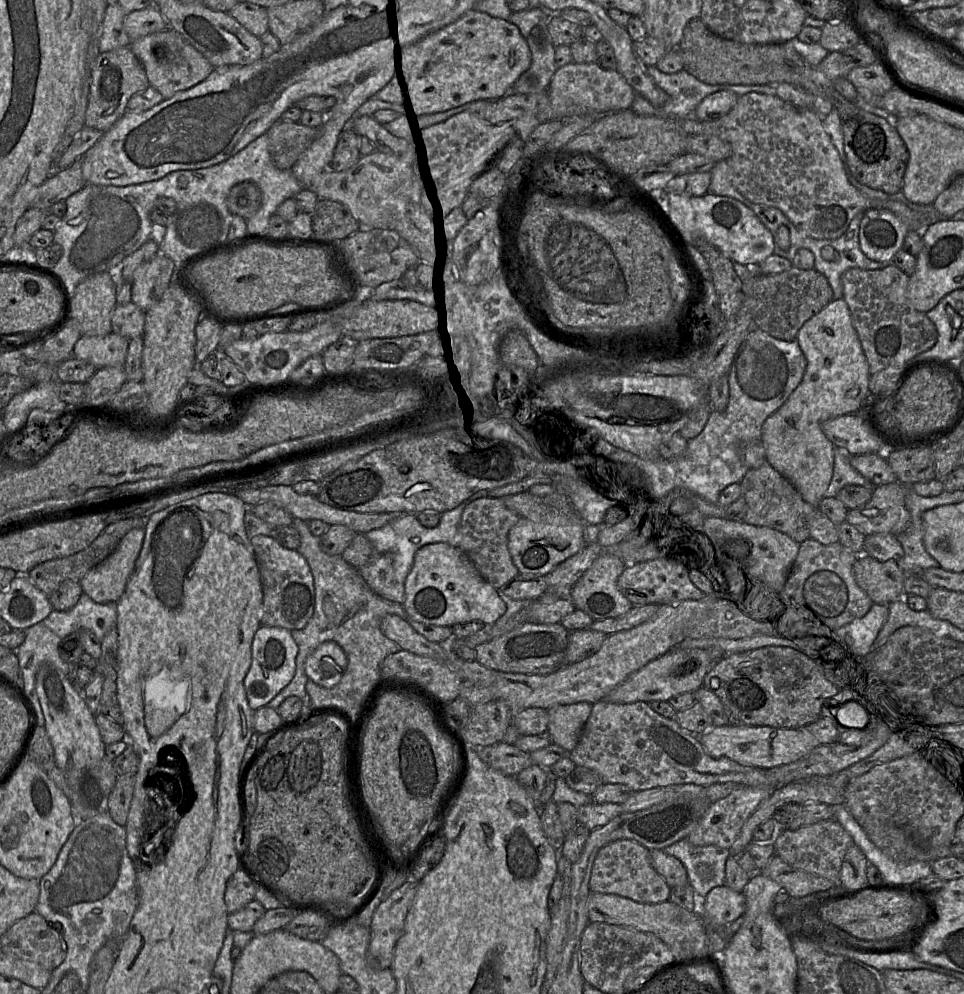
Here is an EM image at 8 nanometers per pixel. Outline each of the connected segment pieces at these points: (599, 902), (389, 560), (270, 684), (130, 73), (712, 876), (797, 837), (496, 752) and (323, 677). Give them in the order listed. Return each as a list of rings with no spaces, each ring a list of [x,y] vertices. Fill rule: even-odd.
[[[590,891],[586,909],[590,922],[607,923],[654,934],[668,945],[675,959],[709,953],[705,919],[696,912],[686,910],[670,900],[658,904],[645,904],[615,894]]]
[[[467,499],[456,508],[441,513],[439,524],[434,528],[422,526],[416,514],[403,514],[379,529],[366,532],[364,535],[373,546],[371,562],[357,570],[369,588],[380,597],[403,605],[405,580],[412,568],[416,551],[424,545],[439,542],[455,546],[457,526],[469,503],[470,500]]]
[[[260,626],[251,645],[251,666],[244,678],[249,706],[257,710],[266,706],[293,679],[296,671],[298,646],[291,632],[282,627]]]
[[[121,47],[98,54],[88,69],[88,104],[85,126],[107,132],[127,111],[130,98],[149,87],[141,62],[129,47]]]
[[[686,839],[663,850],[685,867],[689,885],[701,898],[715,887],[725,884],[725,865],[731,855],[729,849],[717,846],[694,846]]]
[[[826,820],[797,830],[778,828],[773,842],[775,855],[792,867],[839,883],[840,870],[848,848],[855,844],[852,837],[835,820]]]
[[[501,741],[474,749],[484,763],[508,776],[515,777],[523,769],[532,765],[530,753],[520,750],[514,744]]]
[[[333,641],[320,644],[305,662],[305,672],[309,679],[325,688],[336,686],[348,664],[343,649]]]

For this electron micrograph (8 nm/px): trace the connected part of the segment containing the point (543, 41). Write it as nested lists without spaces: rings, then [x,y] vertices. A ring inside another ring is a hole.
[[[542,7],[512,13],[510,22],[518,27],[531,52],[530,67],[511,87],[517,94],[535,94],[546,91],[558,69],[554,44],[548,31],[551,13]]]

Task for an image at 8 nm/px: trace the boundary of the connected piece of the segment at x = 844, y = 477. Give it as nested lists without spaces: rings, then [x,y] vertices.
[[[835,447],[833,476],[825,497],[835,497],[846,486],[858,485],[872,489],[877,487],[854,469],[850,462],[851,456],[853,455],[850,455],[846,449]]]

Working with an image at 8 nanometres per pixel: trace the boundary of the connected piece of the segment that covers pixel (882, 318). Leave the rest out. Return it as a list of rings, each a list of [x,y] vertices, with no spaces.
[[[894,264],[876,270],[851,268],[841,277],[843,299],[850,308],[869,364],[872,394],[880,392],[892,376],[906,371],[912,363],[919,361],[919,355],[931,350],[938,340],[935,324],[926,313],[915,309],[907,296],[909,277]]]

